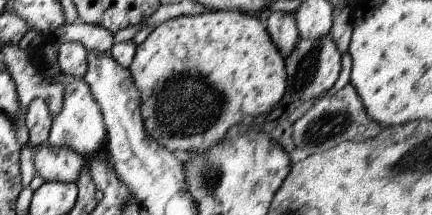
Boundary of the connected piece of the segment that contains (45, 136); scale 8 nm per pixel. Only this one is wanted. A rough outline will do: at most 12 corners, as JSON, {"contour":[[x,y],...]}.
{"contour":[[44,98],[30,101],[28,145],[42,147],[54,123]]}

